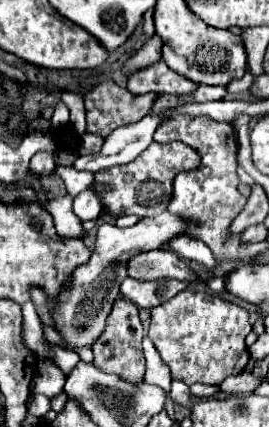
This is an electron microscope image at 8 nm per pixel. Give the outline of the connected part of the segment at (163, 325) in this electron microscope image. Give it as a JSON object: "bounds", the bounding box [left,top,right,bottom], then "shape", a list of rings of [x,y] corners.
{"bounds":[149,288,249,386],"shape":[[[189,288],[151,308],[149,338],[163,362],[169,366],[171,378],[181,380],[187,386],[195,382],[221,384],[227,376],[243,372],[249,362],[249,350],[245,346],[245,336],[249,332],[249,312],[233,302],[209,294],[207,290]]]}

